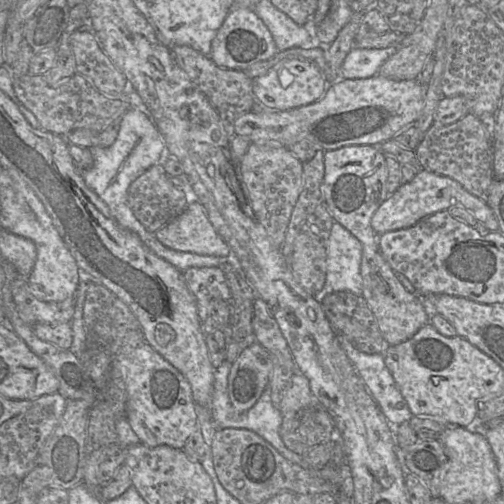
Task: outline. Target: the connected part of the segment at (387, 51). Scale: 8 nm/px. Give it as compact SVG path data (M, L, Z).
M396 46L371 49L353 47L340 68L340 78L363 79L378 74L380 67L397 49Z

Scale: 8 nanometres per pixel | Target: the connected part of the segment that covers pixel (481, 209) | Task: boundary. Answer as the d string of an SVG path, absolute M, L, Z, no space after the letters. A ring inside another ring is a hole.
M425 169L418 171L410 182L403 183L387 197L374 213L371 225L374 231L380 235L389 231L409 228L421 219L436 212L448 210L452 206L464 207L490 231L499 231L499 222L486 202L468 192L454 179Z

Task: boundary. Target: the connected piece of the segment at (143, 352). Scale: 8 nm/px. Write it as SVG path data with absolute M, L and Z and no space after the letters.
M147 342L117 362L126 390L126 417L140 442L182 449L198 428L196 404L187 379Z

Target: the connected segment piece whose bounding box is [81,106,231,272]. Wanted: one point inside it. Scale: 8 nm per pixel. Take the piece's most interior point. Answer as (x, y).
(138, 146)

